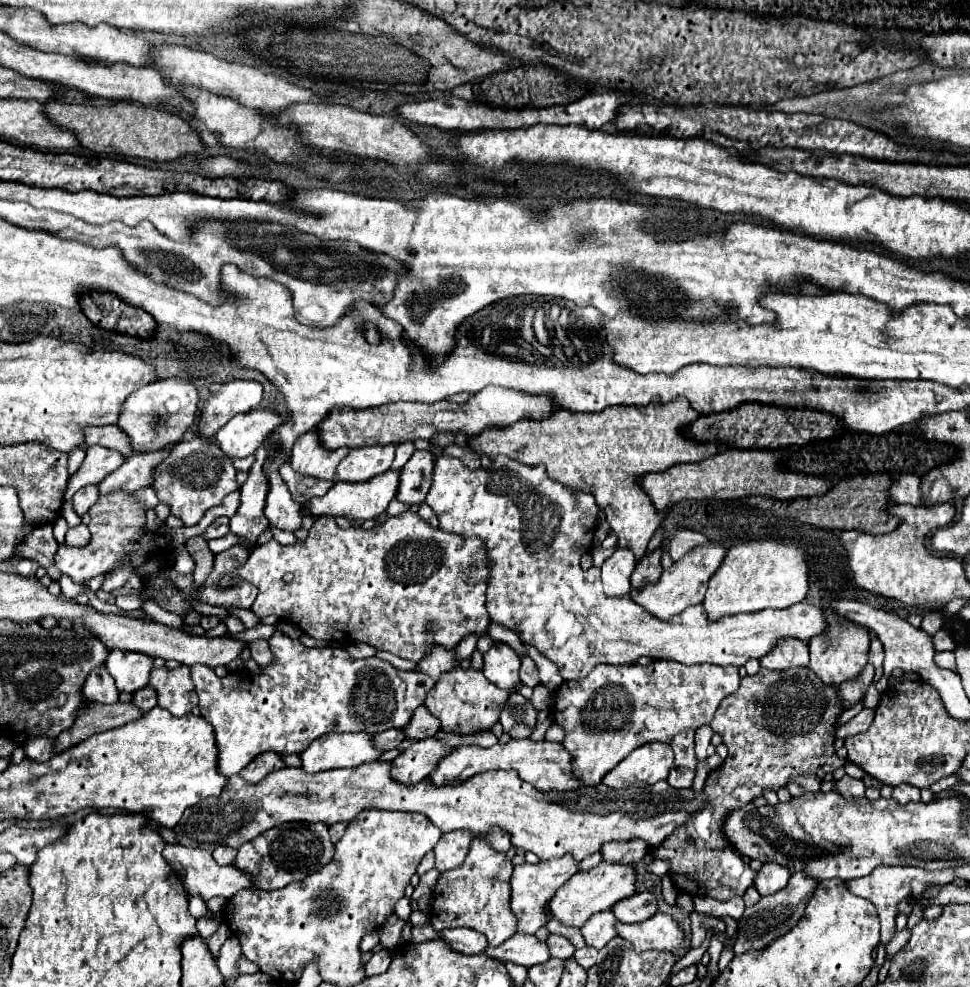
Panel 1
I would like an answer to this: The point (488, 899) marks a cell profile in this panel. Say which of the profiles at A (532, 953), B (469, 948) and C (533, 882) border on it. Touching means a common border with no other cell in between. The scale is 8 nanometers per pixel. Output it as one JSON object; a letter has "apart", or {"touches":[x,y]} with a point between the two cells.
{"A":{"touches":[502,942]},"B":{"touches":[467,929]},"C":{"touches":[510,899]}}

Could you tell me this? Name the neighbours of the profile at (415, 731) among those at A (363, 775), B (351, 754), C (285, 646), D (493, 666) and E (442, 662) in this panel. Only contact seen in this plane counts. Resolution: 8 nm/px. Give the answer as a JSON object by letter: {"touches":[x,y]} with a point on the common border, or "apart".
{"A":"apart","B":"apart","C":{"touches":[412,716]},"D":"apart","E":"apart"}

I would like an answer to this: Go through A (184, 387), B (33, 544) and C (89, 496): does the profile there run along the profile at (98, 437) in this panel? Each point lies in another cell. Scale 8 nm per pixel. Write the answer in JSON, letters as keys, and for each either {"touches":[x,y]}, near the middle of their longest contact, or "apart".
{"A":{"touches":[127,435]},"B":"apart","C":"apart"}

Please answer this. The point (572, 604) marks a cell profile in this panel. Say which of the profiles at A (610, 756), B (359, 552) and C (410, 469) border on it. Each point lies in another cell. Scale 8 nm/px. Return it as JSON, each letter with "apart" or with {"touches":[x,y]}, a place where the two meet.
{"A":{"touches":[697,663]},"B":{"touches":[488,558]},"C":{"touches":[431,480]}}

